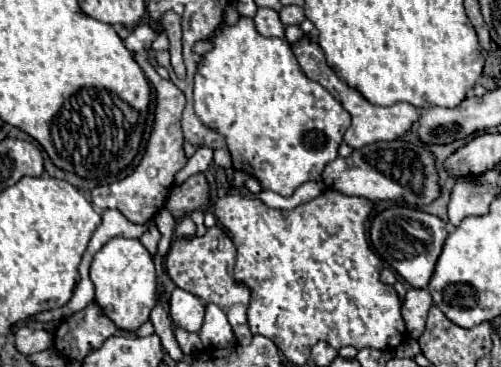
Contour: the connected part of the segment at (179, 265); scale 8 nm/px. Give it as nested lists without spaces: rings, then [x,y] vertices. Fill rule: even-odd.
[[[210,227],[202,237],[174,237],[166,255],[166,271],[180,289],[204,299],[204,303],[218,305],[226,313],[238,343],[248,345],[252,341],[252,333],[246,319],[250,289],[234,279],[234,261],[236,247],[230,237],[220,227]]]

